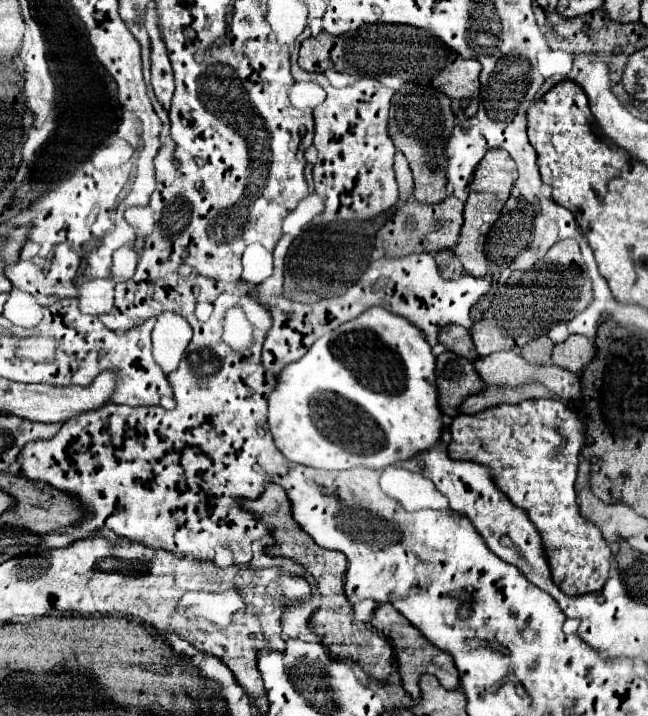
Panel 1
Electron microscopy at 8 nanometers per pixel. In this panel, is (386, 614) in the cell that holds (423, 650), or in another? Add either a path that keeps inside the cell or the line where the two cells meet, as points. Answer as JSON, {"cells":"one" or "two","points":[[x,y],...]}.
{"cells":"one","points":[[406,631]]}

